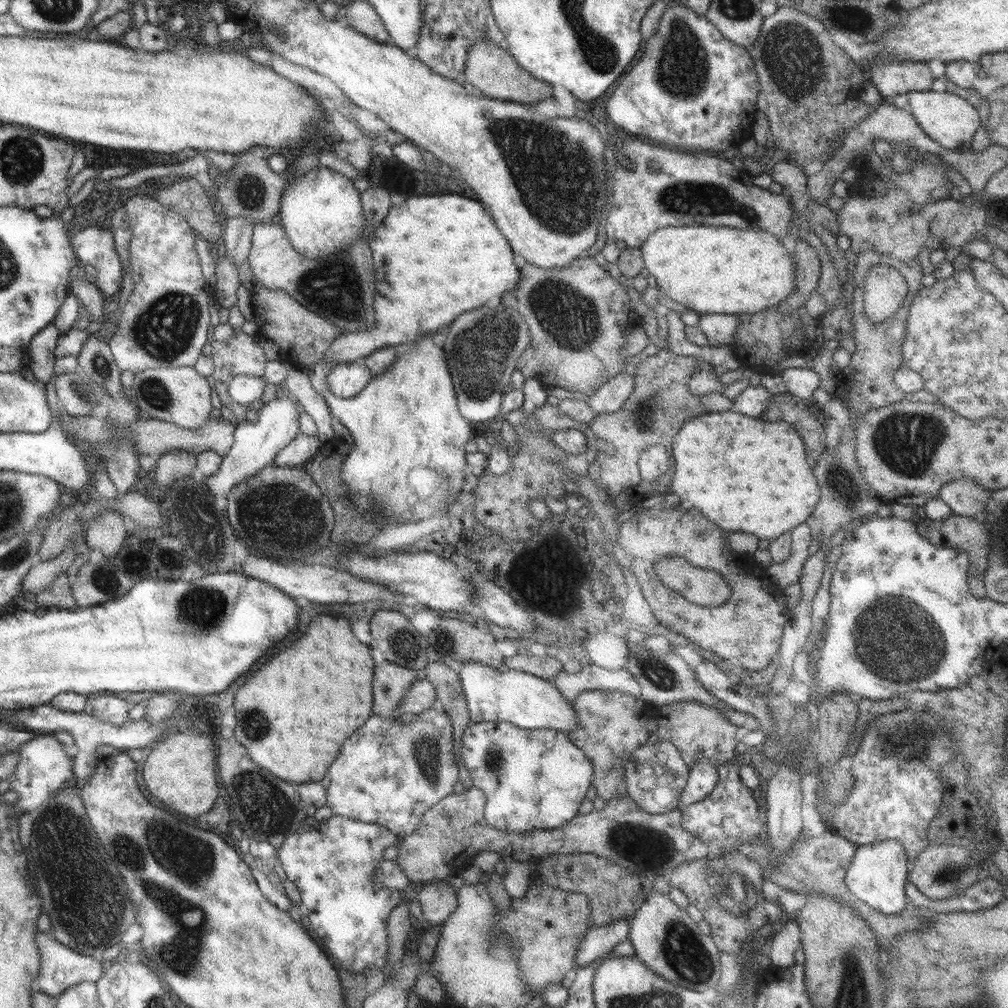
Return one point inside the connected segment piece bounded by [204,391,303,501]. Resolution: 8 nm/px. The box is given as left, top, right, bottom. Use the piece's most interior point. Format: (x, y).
(255, 445)

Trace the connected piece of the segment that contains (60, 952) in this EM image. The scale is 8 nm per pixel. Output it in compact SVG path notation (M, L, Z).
M35 934L37 936L37 952L41 957L40 967L35 979L34 988L41 992L46 992L52 999L52 1006L55 1006L55 998L67 988L79 984L83 981L95 983L103 972L105 965L101 960L91 956L85 956L74 952L72 948L67 948L63 944L57 943L50 934Z

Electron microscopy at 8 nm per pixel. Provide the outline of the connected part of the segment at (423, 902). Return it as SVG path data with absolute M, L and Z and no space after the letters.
M435 880L423 886L416 896L422 908L422 917L425 922L435 927L441 924L457 906L456 887L452 880Z

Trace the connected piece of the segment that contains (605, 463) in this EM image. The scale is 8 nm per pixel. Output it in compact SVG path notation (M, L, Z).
M659 349L653 356L643 356L641 362L633 373L634 384L631 396L625 400L619 410L612 413L596 414L589 423L589 427L596 437L611 443L615 449L613 455L606 455L601 450L596 450L595 463L600 469L600 476L593 482L607 496L617 496L623 488L637 488L642 491L661 493L671 492L671 474L673 462L668 460L667 471L653 482L645 485L639 474L638 454L649 446L659 444L665 446L668 456L671 456L671 438L677 434L683 422L693 416L706 412L706 408L699 404L699 396L689 392L688 382L695 372L697 359L694 357L675 356L667 349Z

